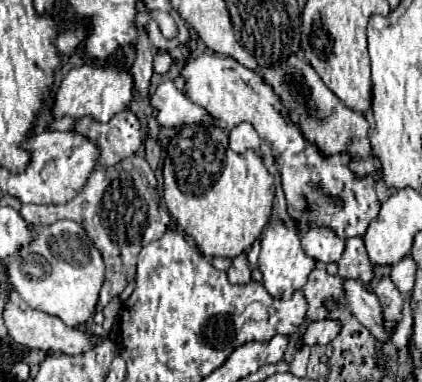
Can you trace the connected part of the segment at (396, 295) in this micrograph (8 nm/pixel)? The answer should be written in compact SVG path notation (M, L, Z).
M389 276L381 278L373 292L377 294L381 308L383 308L383 326L387 330L393 330L399 320L401 320L401 310L403 310L403 294L397 290L397 286L393 284L393 280Z

